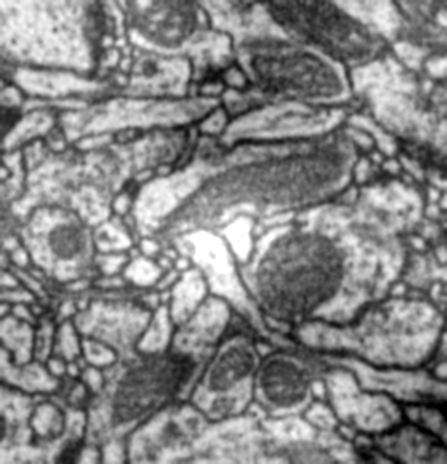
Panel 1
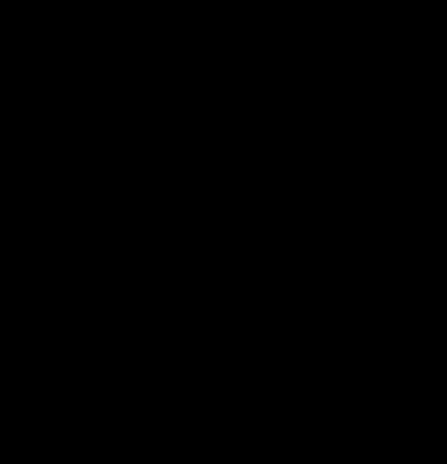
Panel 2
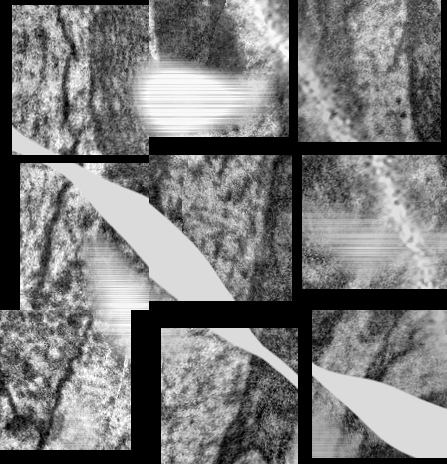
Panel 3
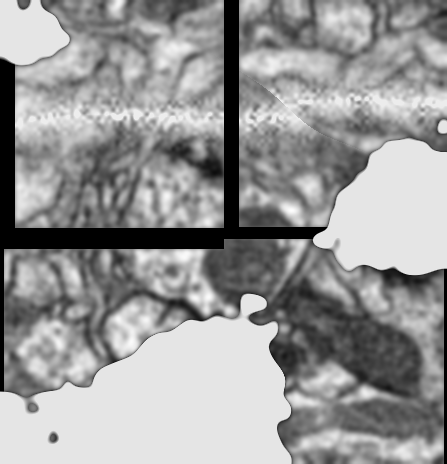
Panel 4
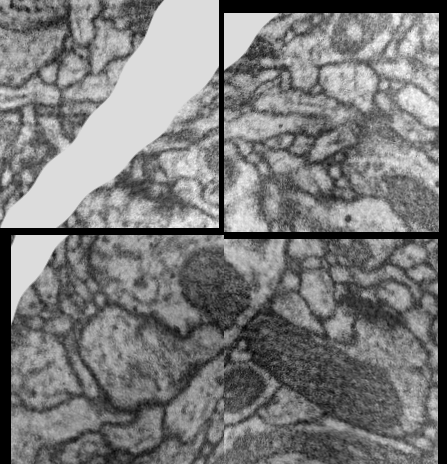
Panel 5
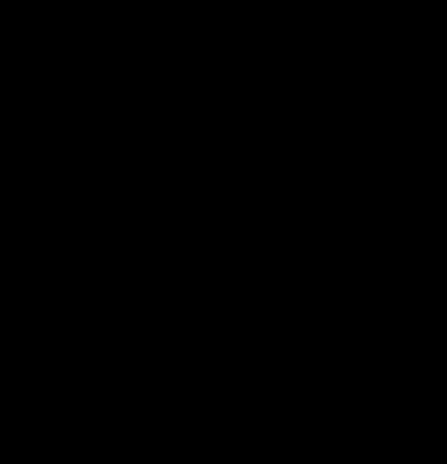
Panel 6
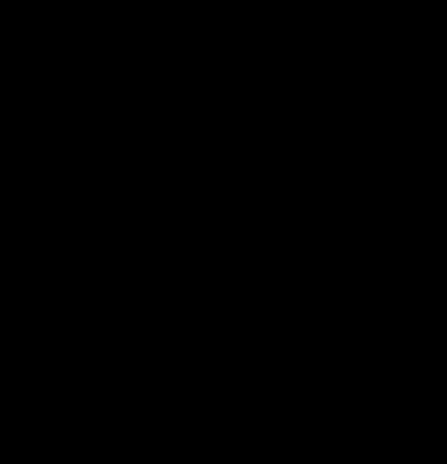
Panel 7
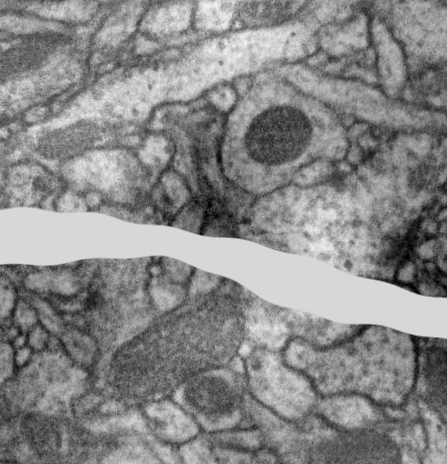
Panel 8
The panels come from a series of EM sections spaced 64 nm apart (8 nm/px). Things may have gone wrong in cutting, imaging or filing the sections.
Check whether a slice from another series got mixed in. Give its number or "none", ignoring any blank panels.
3

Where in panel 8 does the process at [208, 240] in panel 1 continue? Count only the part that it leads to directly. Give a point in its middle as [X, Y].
[172, 192]

